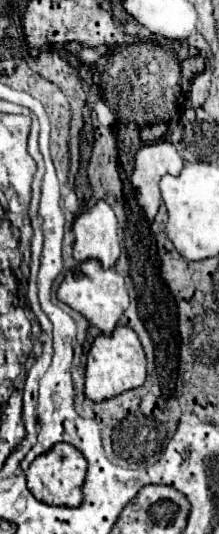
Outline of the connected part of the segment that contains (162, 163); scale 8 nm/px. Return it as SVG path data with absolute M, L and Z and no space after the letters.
M170 141L144 145L136 153L136 169L132 175L132 187L136 191L136 201L144 209L146 217L152 221L162 203L158 181L166 173L180 173L184 167L182 157L172 147Z

